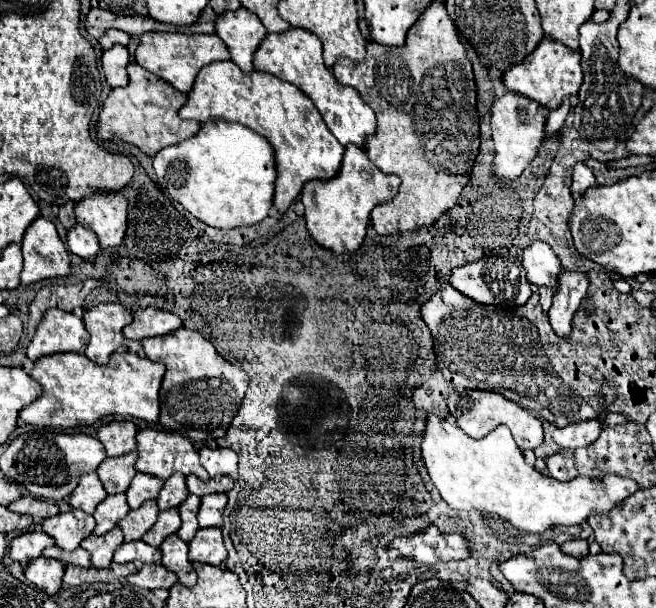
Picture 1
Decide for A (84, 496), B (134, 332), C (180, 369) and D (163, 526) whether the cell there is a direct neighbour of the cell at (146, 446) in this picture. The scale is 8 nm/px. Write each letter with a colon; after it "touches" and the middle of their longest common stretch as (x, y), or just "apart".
A: apart
B: apart
C: touches (178, 433)
D: apart

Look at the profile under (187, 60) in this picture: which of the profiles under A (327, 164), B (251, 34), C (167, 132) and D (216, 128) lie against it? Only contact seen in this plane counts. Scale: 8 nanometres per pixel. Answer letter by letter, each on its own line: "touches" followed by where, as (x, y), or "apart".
A: touches (202, 67)
B: touches (224, 43)
C: touches (160, 78)
D: apart

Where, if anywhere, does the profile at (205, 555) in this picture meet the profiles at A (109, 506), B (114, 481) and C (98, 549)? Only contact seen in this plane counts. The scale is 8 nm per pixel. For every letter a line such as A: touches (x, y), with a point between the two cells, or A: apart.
A: apart
B: apart
C: apart

